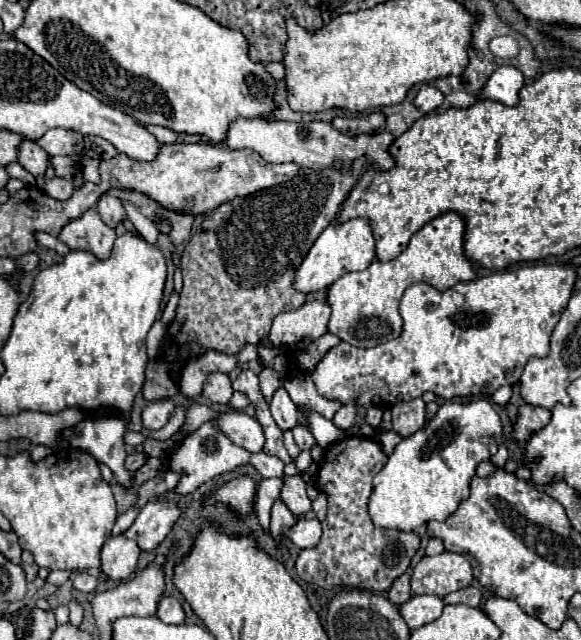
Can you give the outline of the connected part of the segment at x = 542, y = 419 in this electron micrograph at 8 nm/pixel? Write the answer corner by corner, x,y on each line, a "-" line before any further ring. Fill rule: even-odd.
522,404
516,414
516,422
512,424
512,438
522,442
528,440
528,436
540,428
544,428
550,420
550,410
540,406

